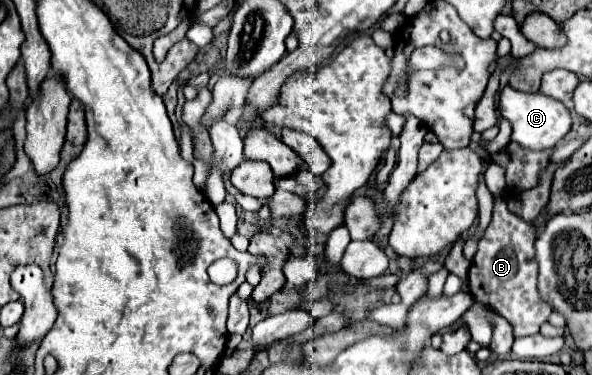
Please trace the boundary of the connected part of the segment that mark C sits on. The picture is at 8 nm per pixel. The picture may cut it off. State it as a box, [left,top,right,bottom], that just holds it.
[499,88,571,150]

